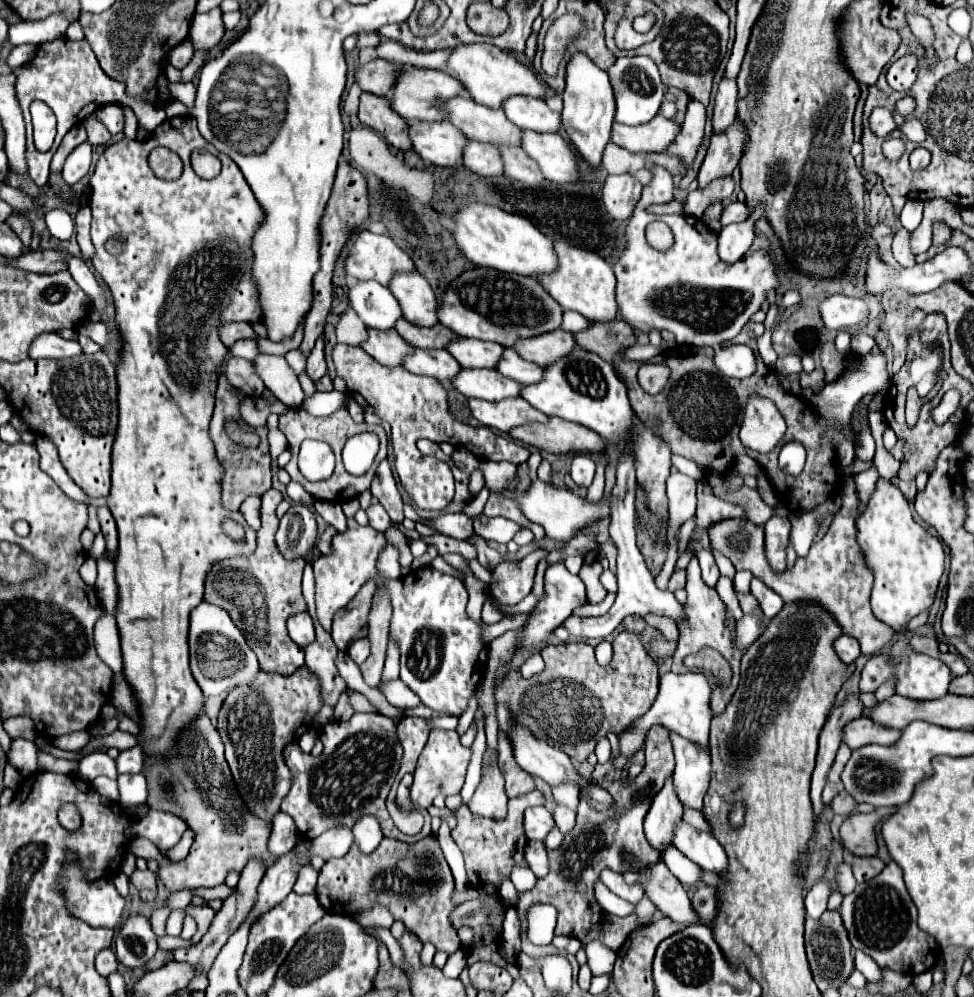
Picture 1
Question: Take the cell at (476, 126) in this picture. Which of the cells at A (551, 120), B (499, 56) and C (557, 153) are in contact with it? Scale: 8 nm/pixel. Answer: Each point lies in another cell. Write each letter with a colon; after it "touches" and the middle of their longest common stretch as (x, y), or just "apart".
A: touches (510, 120)
B: touches (480, 103)
C: touches (520, 137)

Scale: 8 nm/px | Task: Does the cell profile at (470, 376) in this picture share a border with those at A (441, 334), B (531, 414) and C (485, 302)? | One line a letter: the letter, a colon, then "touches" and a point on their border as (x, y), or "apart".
A: apart
B: touches (493, 400)
C: apart

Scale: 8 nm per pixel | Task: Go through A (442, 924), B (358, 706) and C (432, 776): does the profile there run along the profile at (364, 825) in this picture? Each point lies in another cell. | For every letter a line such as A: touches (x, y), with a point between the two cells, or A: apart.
A: touches (372, 851)
B: apart
C: apart

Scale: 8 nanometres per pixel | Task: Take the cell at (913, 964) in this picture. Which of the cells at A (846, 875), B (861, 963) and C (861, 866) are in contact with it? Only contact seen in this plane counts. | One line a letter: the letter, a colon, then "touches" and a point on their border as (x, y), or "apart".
A: touches (852, 891)
B: touches (870, 956)
C: touches (874, 877)

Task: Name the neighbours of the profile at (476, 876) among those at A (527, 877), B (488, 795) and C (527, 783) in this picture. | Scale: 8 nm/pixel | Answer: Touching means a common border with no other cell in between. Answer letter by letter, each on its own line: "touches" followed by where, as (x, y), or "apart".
A: touches (513, 866)
B: touches (489, 818)
C: touches (522, 793)

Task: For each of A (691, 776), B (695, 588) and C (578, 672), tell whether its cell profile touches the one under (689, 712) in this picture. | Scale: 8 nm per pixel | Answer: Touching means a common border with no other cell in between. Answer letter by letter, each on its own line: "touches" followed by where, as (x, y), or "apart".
A: touches (687, 737)
B: touches (710, 704)
C: touches (647, 710)

